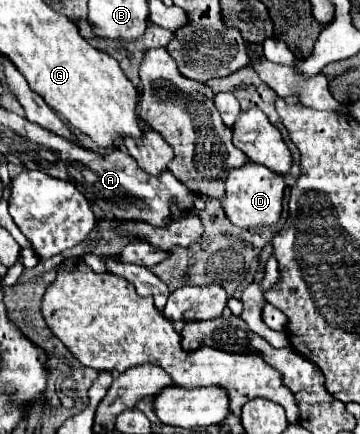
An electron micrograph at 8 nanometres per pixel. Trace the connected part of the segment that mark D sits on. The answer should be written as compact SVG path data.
M245 163L239 169L231 169L225 179L225 199L221 203L225 215L229 221L237 227L257 227L257 225L275 225L281 217L283 209L283 191L285 181L281 175L273 173L271 169L265 169L265 165L257 163Z

